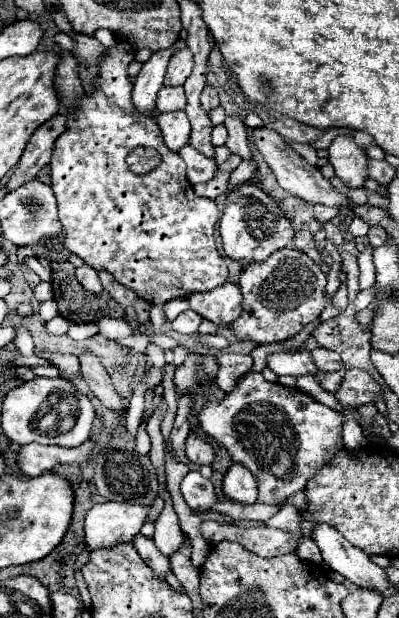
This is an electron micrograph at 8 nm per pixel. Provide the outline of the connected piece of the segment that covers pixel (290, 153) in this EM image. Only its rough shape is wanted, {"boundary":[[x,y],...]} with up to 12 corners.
{"boundary":[[267,126],[251,144],[279,186],[311,204],[347,200]]}

